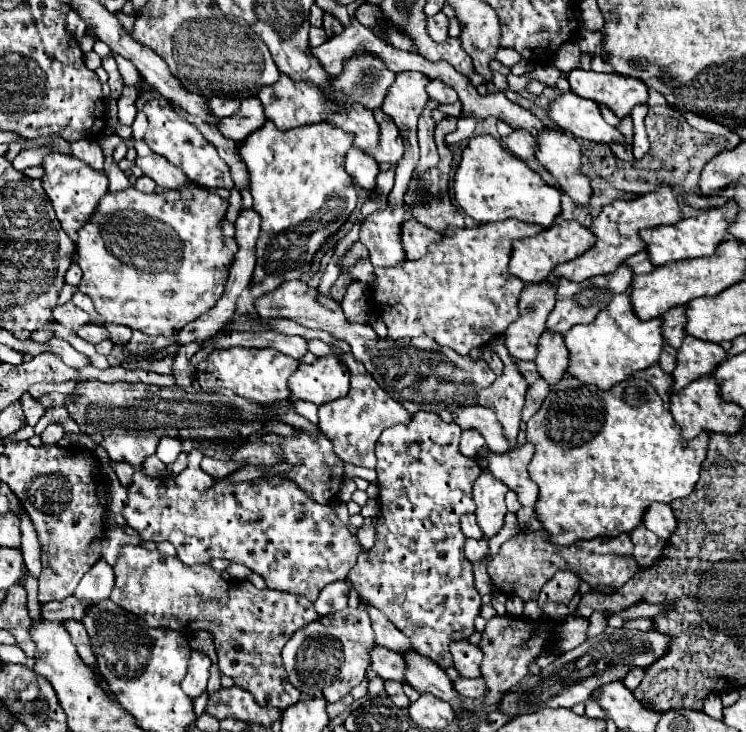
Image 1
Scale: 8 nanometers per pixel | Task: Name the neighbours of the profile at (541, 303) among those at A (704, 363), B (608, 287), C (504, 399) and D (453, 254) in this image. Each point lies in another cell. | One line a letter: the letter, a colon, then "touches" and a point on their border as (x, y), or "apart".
A: apart
B: touches (553, 307)
C: touches (508, 350)
D: touches (518, 310)

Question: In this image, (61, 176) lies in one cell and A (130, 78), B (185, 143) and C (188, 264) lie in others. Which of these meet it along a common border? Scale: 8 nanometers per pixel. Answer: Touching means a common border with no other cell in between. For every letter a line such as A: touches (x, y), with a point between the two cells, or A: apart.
A: apart
B: apart
C: touches (79, 228)

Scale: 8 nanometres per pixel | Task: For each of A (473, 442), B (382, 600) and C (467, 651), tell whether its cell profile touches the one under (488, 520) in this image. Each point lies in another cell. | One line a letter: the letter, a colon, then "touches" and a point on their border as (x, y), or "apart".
A: apart
B: touches (471, 492)
C: apart

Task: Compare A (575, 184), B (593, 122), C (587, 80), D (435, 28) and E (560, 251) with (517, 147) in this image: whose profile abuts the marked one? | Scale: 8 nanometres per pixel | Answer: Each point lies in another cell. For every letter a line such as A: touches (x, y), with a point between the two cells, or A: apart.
A: touches (534, 147)
B: apart
C: apart
D: apart
E: apart

